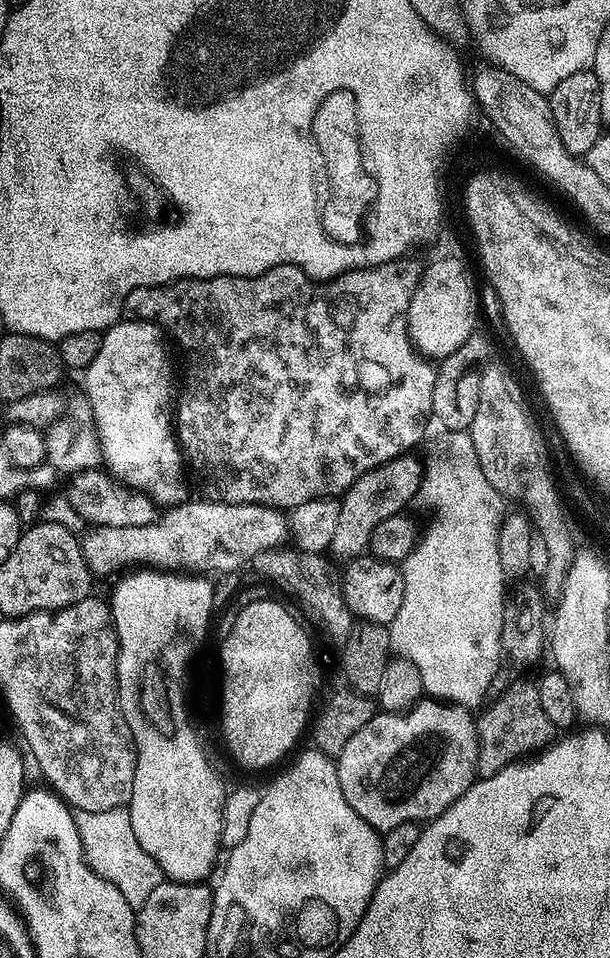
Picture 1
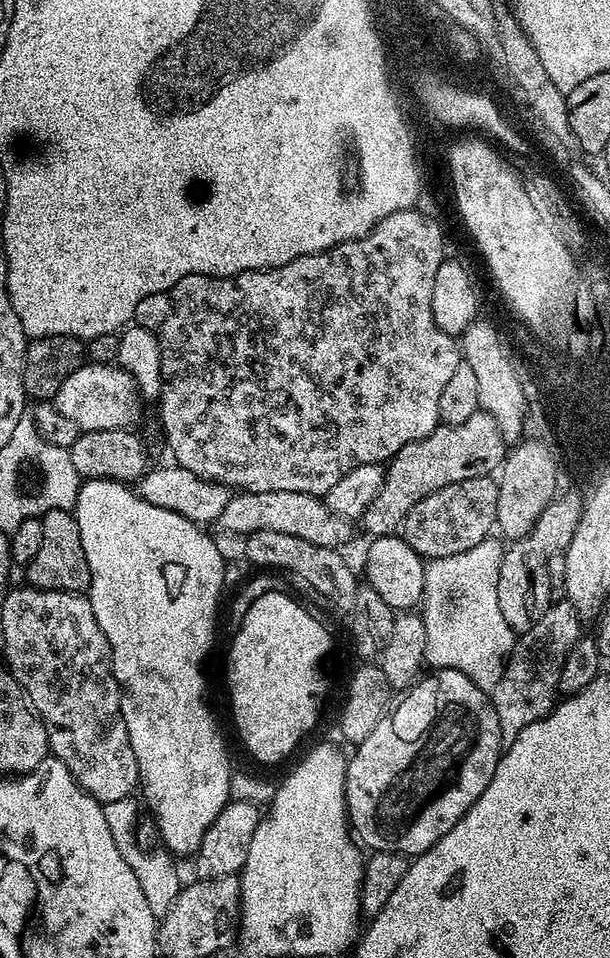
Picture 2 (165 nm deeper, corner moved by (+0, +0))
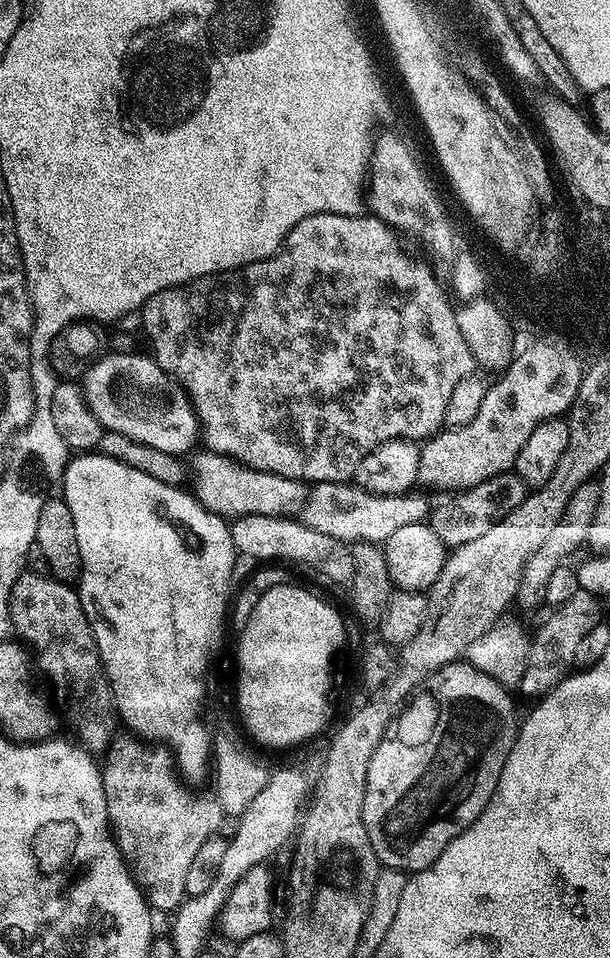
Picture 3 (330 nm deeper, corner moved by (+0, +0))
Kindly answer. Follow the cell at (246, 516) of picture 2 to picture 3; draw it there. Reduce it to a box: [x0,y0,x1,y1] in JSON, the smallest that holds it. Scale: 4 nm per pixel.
[302,482,430,544]

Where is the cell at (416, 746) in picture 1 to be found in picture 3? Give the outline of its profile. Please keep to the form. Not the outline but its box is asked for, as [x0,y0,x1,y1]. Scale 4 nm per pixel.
[362,662,518,874]

